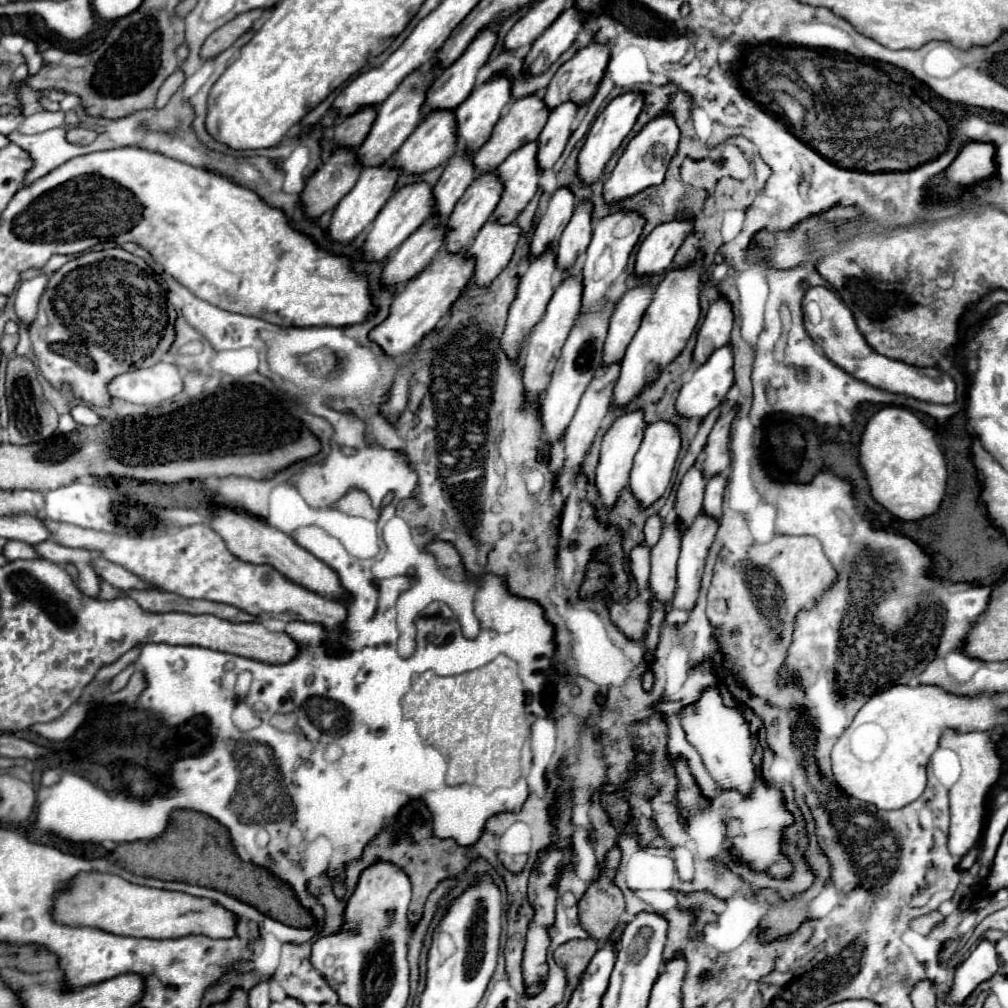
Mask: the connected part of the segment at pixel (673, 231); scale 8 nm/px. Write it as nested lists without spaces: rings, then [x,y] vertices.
[[[663,223],[641,243],[635,259],[635,277],[663,275],[683,239],[691,233],[691,223]]]

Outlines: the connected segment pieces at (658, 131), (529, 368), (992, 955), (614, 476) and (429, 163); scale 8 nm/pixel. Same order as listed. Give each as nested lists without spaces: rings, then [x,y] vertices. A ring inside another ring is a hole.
[[[659,115],[659,119],[653,119],[651,123],[647,123],[647,127],[643,127],[641,133],[631,139],[627,149],[619,157],[615,169],[603,183],[605,203],[615,205],[619,201],[625,201],[625,199],[637,195],[639,191],[643,191],[651,185],[659,185],[665,177],[671,157],[677,151],[677,143],[679,143],[679,129],[677,129],[675,121],[671,119],[671,115]]]
[[[569,277],[567,281],[563,281],[549,305],[547,305],[547,311],[543,315],[543,319],[533,327],[529,339],[527,339],[527,347],[525,351],[521,353],[521,369],[523,369],[523,397],[527,403],[539,403],[541,395],[545,393],[549,381],[551,381],[551,375],[553,375],[553,369],[557,365],[557,359],[561,355],[561,349],[563,349],[563,343],[579,315],[579,309],[581,309],[581,291],[583,291],[583,285],[581,285],[581,277]]]
[[[983,939],[977,949],[969,955],[967,961],[961,963],[961,967],[955,973],[953,987],[949,991],[949,999],[953,1003],[963,1003],[969,993],[983,981],[987,981],[991,975],[995,975],[999,969],[997,963],[997,951],[995,945],[987,939]]]
[[[633,411],[629,415],[619,417],[613,427],[607,431],[601,443],[601,457],[599,465],[595,471],[595,487],[601,495],[601,501],[607,509],[613,509],[623,493],[623,489],[629,485],[629,471],[631,463],[635,457],[635,451],[639,449],[639,443],[643,441],[643,431],[645,431],[645,421],[643,421],[643,411]]]
[[[433,111],[419,123],[419,127],[401,145],[391,167],[407,175],[423,175],[425,171],[431,171],[437,165],[445,163],[455,153],[455,149],[457,149],[457,133],[453,111]]]

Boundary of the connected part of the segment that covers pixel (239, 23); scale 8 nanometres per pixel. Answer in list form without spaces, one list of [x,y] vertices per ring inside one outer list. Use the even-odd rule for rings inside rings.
[[[251,11],[251,13],[247,13],[247,15],[239,15],[239,17],[235,17],[233,21],[229,21],[229,23],[225,23],[223,27],[219,27],[217,31],[213,31],[207,39],[205,39],[205,43],[203,43],[203,47],[201,47],[201,59],[213,59],[213,57],[217,57],[219,53],[223,53],[225,49],[229,49],[231,45],[233,45],[233,41],[237,41],[249,27],[251,27],[251,23],[257,19],[257,17],[261,17],[261,13],[263,11]]]

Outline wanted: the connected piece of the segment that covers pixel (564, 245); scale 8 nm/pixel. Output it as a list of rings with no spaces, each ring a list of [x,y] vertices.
[[[579,203],[571,221],[567,223],[555,253],[555,263],[559,269],[571,269],[579,259],[579,255],[585,253],[587,243],[591,241],[591,231],[593,231],[591,209],[593,209],[591,203]]]

